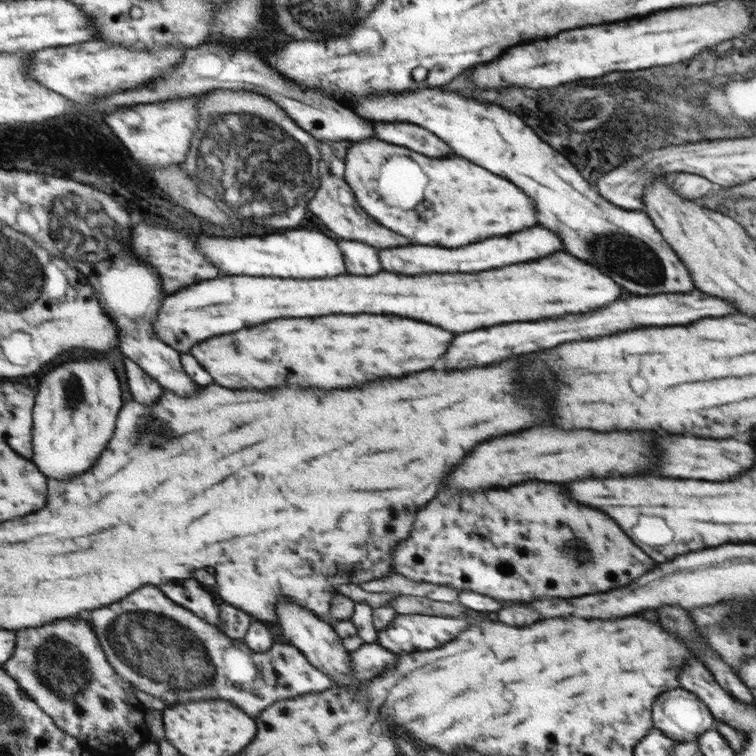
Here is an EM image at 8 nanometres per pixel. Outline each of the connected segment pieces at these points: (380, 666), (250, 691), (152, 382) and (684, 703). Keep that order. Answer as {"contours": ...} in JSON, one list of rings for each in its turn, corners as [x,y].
{"contours":[[[[376,642],[363,643],[350,653],[351,669],[359,680],[367,681],[373,676],[380,676],[387,668],[393,668],[397,658],[393,652],[381,648]]],[[[158,586],[139,588],[139,592],[133,592],[119,604],[85,612],[80,617],[94,624],[95,632],[106,649],[107,659],[115,671],[135,688],[160,697],[167,704],[185,702],[191,698],[221,698],[235,702],[247,714],[258,718],[267,707],[280,700],[323,692],[337,686],[327,672],[315,668],[307,656],[289,642],[275,642],[267,652],[255,652],[251,648],[255,678],[241,682],[241,652],[249,647],[246,642],[227,636],[223,630],[202,620],[191,609],[171,600]]],[[[125,358],[127,374],[129,374],[129,397],[137,402],[147,405],[155,405],[163,394],[161,384],[155,378],[151,378],[141,365],[135,364],[131,358]]],[[[667,692],[659,696],[659,704],[653,706],[653,728],[665,733],[671,740],[696,741],[697,736],[703,734],[707,729],[713,728],[714,716],[698,696],[689,692]]]]}

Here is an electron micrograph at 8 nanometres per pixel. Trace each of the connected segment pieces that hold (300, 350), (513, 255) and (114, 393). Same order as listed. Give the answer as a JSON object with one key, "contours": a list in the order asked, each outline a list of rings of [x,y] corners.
{"contours":[[[[335,314],[275,320],[243,332],[197,344],[191,354],[225,388],[271,390],[279,386],[347,388],[383,376],[403,376],[431,368],[447,350],[453,334],[437,326],[379,314]]],[[[535,226],[527,228],[523,232],[515,232],[513,236],[499,236],[491,240],[481,240],[479,244],[467,244],[467,248],[435,248],[435,246],[399,246],[399,248],[385,248],[379,250],[379,262],[381,268],[387,272],[399,272],[405,276],[413,274],[455,274],[455,272],[481,272],[491,268],[501,268],[517,262],[527,262],[535,258],[543,258],[545,254],[553,254],[557,250],[563,250],[561,240],[557,240],[557,234],[553,230]]],[[[101,356],[69,360],[69,364],[53,366],[37,392],[33,461],[43,468],[43,474],[59,480],[91,470],[117,430],[115,422],[127,398],[115,366]]]]}

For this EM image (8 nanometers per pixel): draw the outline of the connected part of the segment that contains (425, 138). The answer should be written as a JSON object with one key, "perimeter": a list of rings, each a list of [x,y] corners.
{"perimeter":[[[375,122],[373,138],[387,140],[387,144],[411,148],[413,152],[419,152],[423,156],[441,158],[441,156],[453,152],[445,141],[439,140],[425,128],[419,128],[419,126],[407,124],[407,122]]]}

